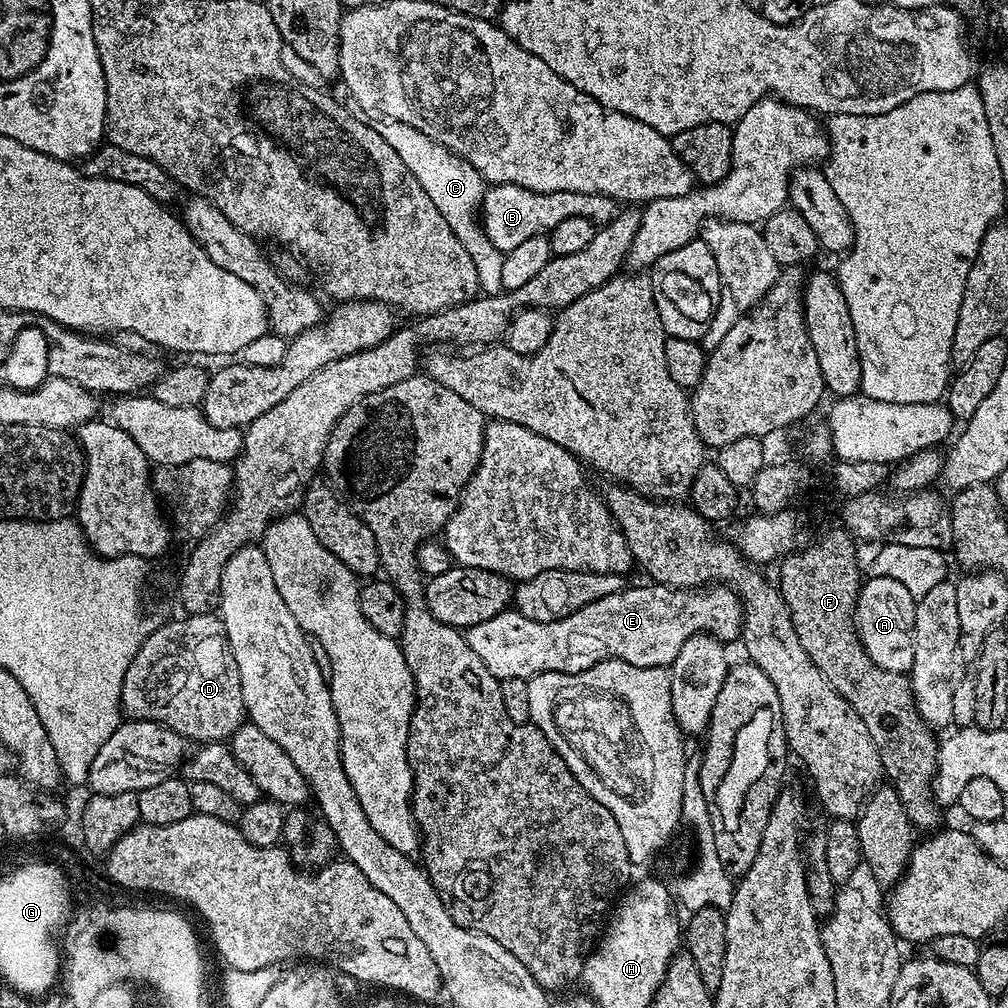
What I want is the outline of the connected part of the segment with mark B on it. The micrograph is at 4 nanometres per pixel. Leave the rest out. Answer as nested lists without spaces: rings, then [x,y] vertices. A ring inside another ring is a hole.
[[[493,184],[487,189],[482,205],[482,227],[490,242],[498,251],[502,253],[514,250],[514,246],[519,246],[521,242],[526,242],[526,238],[551,233],[562,218],[586,218],[597,226],[609,224],[618,215],[618,204],[611,196],[599,196],[593,192],[535,192],[526,190],[522,186],[513,184]]]

